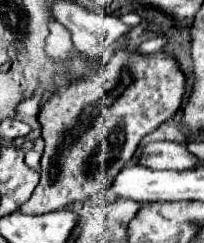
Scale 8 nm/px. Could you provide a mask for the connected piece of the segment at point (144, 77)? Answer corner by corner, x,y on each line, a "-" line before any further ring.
118,50
112,60
102,68
100,74
88,72
82,80
76,80
72,86
62,86
40,110
42,138
46,142
44,156
40,160
40,182
24,206
18,208
22,214
46,214
54,210
62,210
68,204
78,200
86,200
94,194
106,192
112,178
128,164
138,148
138,142
156,130
162,122
170,120
182,104
184,94
184,74
178,70
174,58
166,54
140,56
136,52

